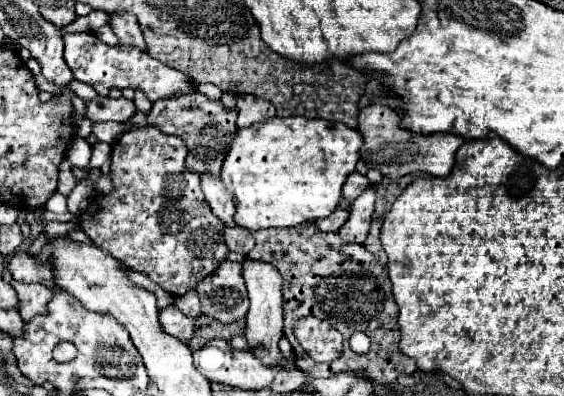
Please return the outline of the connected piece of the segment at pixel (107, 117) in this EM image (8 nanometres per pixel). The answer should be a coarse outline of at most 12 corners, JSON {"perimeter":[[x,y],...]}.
{"perimeter":[[118,97],[86,101],[92,121],[128,121],[134,103]]}

